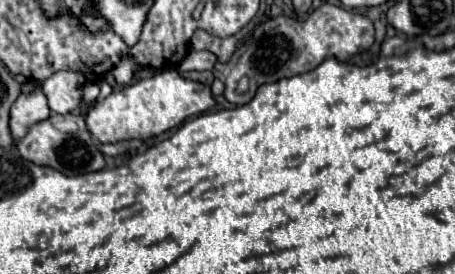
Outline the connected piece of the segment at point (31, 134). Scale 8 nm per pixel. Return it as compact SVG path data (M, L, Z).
M52 113L46 121L32 125L26 137L22 137L16 145L22 159L32 161L36 165L48 165L64 175L82 175L82 173L94 173L104 169L104 155L100 153L100 141L96 141L90 135L82 115L76 117L72 113L66 115Z

